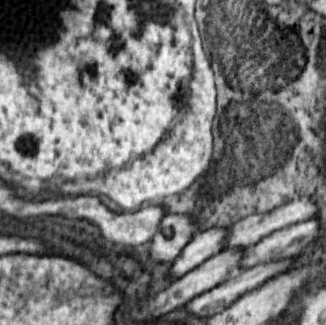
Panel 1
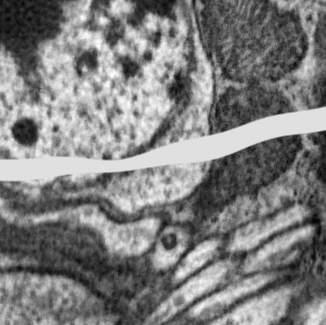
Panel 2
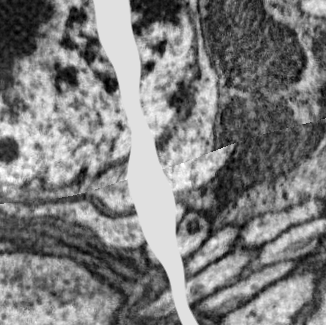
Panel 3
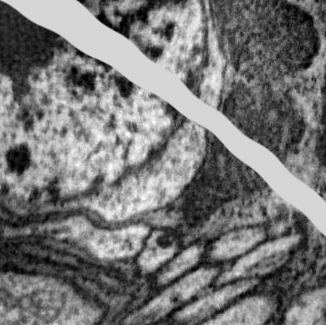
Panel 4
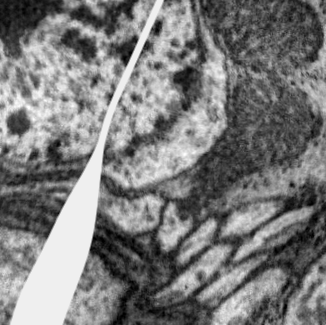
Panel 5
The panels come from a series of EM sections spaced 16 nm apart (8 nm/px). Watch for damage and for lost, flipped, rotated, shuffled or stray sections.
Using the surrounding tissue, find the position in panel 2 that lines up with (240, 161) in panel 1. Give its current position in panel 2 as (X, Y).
(241, 170)

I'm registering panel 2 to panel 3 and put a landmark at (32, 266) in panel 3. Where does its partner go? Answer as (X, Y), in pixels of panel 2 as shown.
(32, 284)

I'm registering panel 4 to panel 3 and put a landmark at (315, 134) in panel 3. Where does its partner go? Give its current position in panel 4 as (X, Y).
(296, 129)

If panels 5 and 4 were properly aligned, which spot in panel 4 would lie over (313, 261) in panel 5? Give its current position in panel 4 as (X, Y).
(293, 296)

